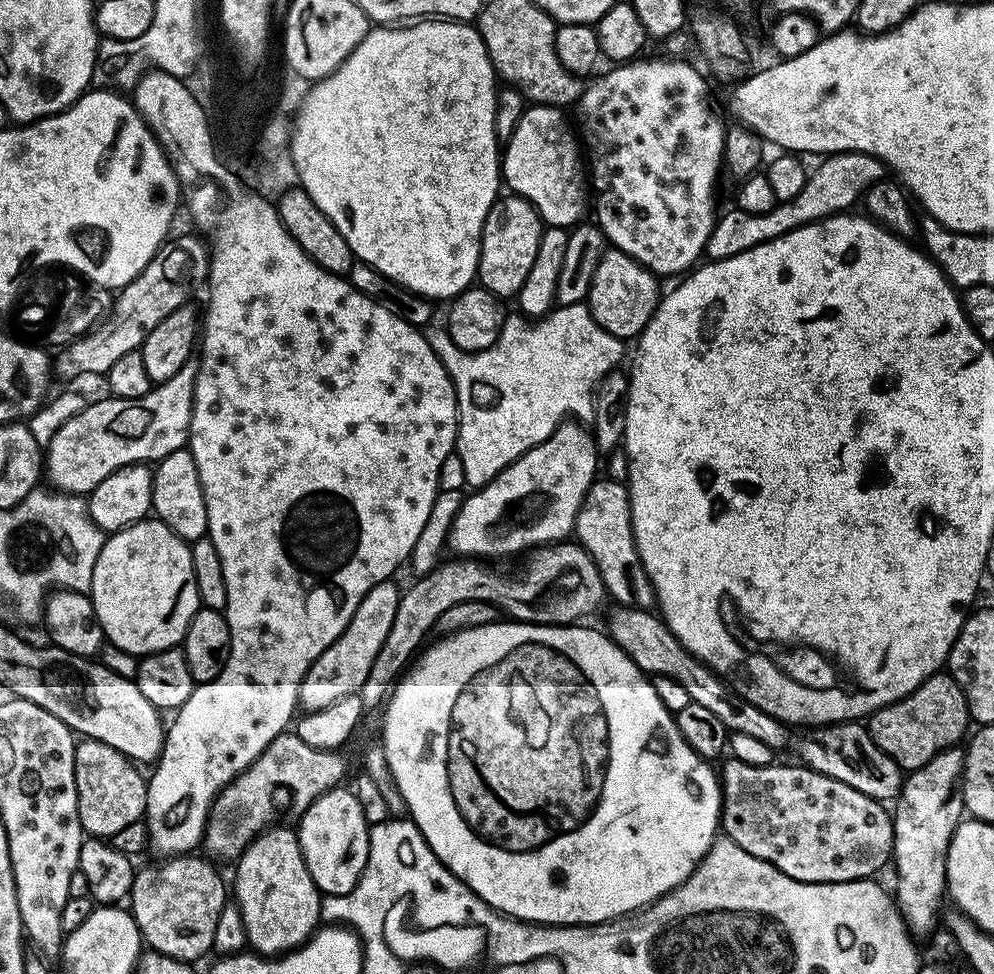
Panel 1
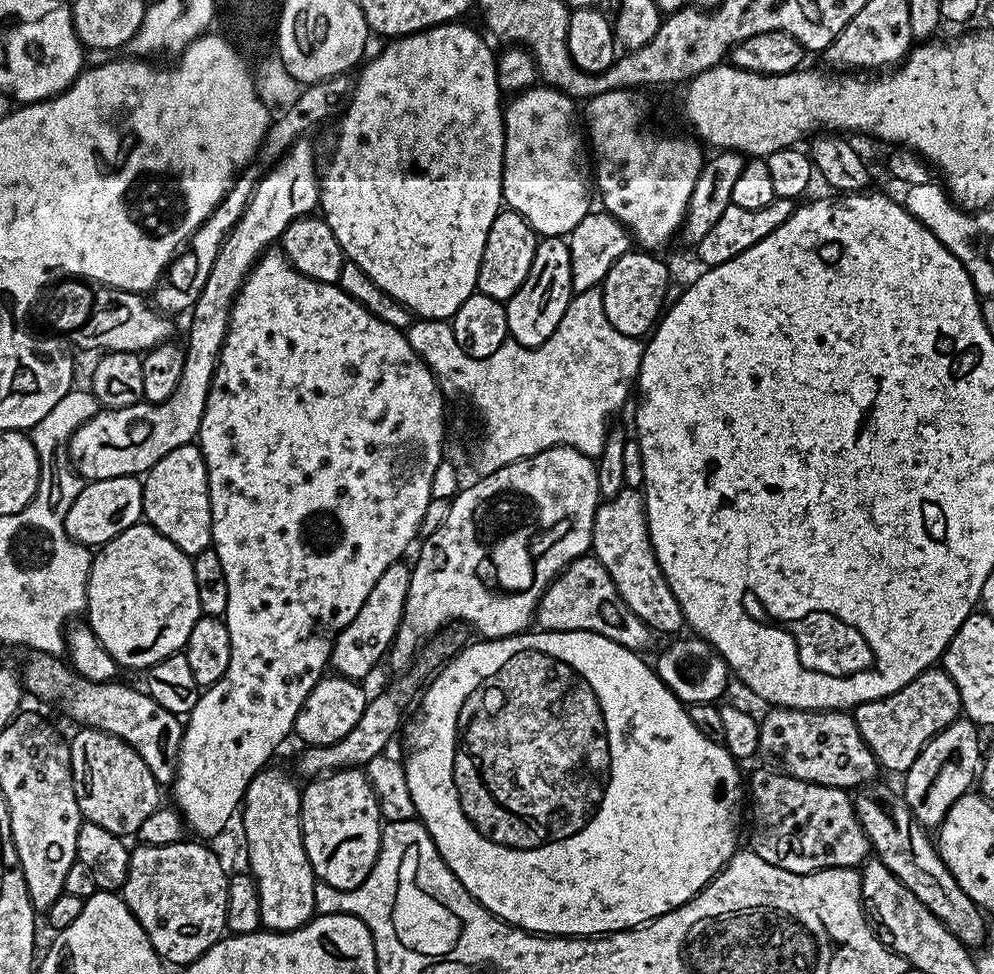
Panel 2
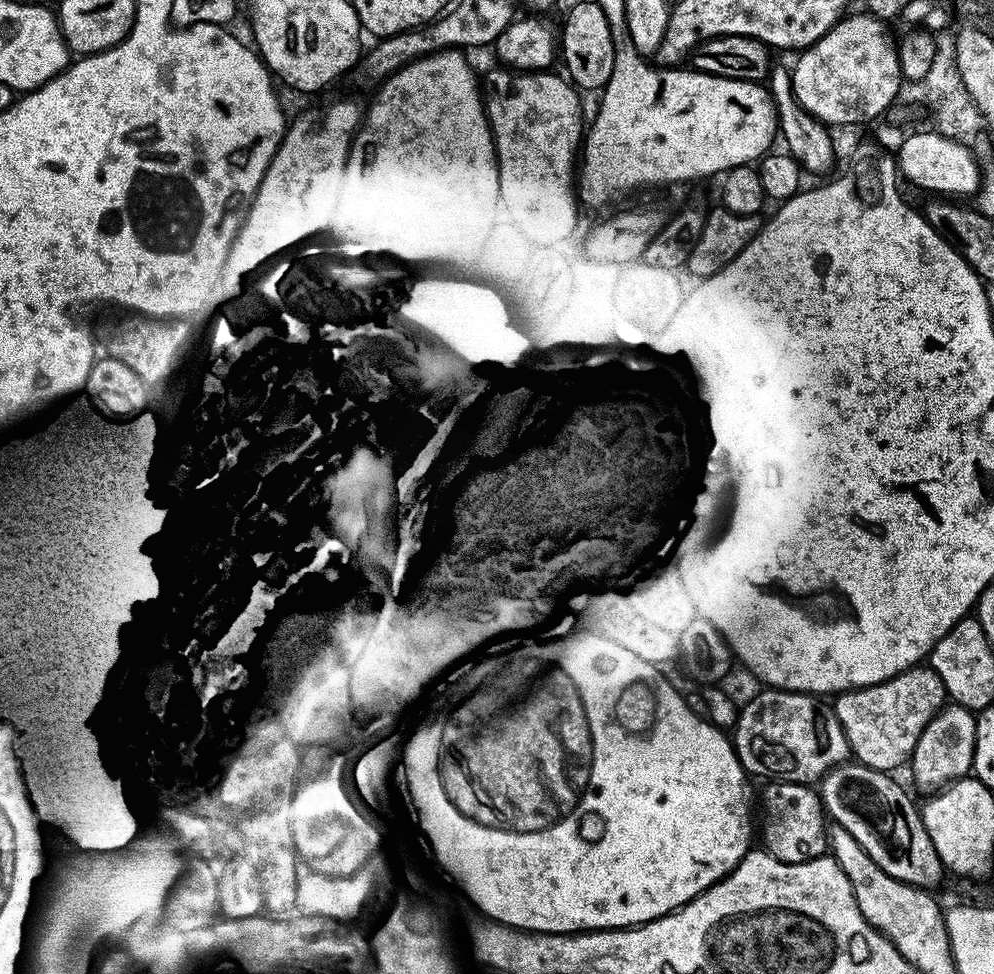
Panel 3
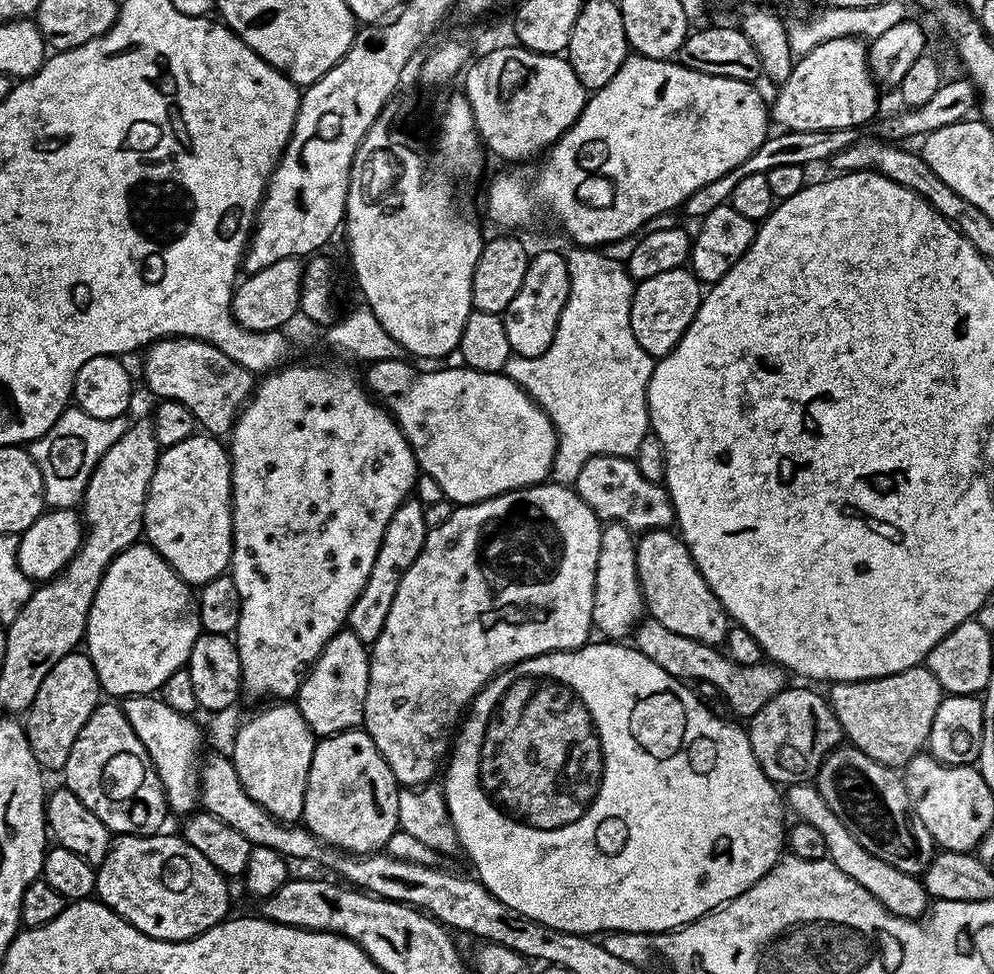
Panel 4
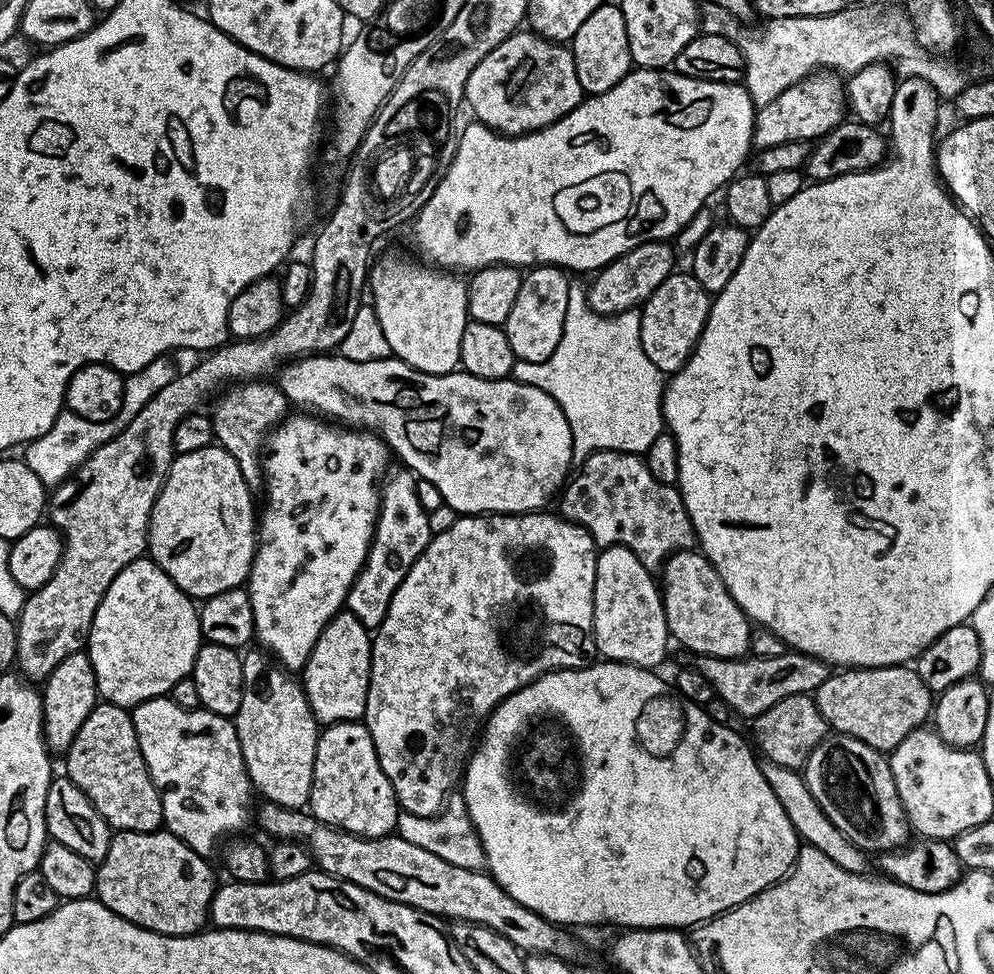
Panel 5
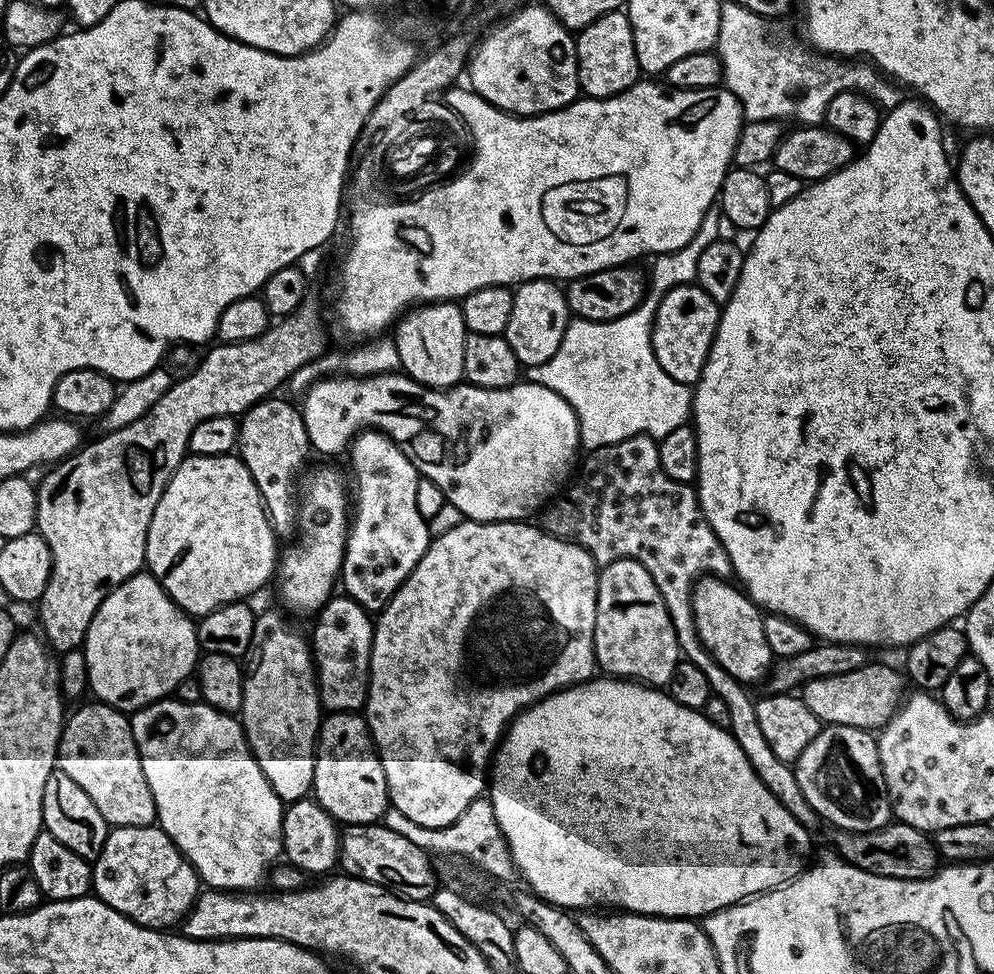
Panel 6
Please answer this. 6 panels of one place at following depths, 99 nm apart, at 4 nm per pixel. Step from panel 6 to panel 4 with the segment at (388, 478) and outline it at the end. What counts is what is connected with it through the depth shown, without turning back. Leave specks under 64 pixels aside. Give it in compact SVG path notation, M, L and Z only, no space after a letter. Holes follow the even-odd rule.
M409 498L402 506L398 506L398 510L394 510L386 526L386 534L378 546L378 558L374 562L374 570L370 570L370 578L366 578L366 586L348 615L347 627L354 634L358 634L358 638L364 644L372 645L378 634L382 634L386 626L386 614L390 614L394 594L398 594L398 582L403 578L404 572L410 570L410 566L422 550L424 539L428 537L429 529L426 526L424 509L425 505L420 500Z

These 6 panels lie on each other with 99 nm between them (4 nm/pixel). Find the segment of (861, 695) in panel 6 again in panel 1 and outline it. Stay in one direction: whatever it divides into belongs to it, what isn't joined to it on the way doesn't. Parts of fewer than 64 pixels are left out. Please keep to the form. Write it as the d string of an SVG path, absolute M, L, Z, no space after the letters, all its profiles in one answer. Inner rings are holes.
M944 670L922 682L922 686L918 686L906 698L879 708L866 720L868 733L874 742L878 742L878 746L882 746L882 750L886 750L886 754L890 754L890 758L894 758L896 765L905 773L926 766L934 754L957 747L969 731L968 724L968 698L958 682Z

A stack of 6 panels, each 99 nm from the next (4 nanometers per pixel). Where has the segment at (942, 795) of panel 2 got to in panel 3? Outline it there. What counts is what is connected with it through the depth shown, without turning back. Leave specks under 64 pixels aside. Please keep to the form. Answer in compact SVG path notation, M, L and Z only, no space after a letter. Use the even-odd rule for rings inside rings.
M945 707L926 726L922 738L918 738L918 746L912 751L910 769L917 786L924 794L935 794L955 780L965 779L972 772L975 749L976 716L966 708Z

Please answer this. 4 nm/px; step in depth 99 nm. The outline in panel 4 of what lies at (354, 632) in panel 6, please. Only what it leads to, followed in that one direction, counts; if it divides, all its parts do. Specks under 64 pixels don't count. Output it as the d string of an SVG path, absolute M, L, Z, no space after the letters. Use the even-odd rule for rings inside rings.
M341 630L326 642L324 652L312 665L308 677L294 697L296 709L306 718L312 735L317 738L359 729L364 722L364 707L370 682L369 645L362 643L358 634Z

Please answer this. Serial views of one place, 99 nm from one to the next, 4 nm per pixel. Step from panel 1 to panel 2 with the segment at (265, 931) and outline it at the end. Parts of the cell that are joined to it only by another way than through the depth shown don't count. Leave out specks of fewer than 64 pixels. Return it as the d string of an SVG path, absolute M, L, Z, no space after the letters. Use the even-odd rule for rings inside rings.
M265 767L263 772L259 772L244 792L242 815L246 828L246 841L249 842L247 867L258 888L261 925L270 932L293 932L295 928L307 924L316 912L314 890L318 881L316 875L312 873L310 858L304 849L304 835L300 829L301 785L299 783L296 785L292 781L290 773L272 767Z

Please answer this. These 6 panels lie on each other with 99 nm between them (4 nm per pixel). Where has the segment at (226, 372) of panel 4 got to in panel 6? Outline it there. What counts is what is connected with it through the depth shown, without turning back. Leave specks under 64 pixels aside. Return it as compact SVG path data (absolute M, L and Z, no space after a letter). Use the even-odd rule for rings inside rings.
M276 399L260 400L239 417L238 455L246 470L250 470L250 478L254 478L258 494L262 494L272 529L277 537L284 538L298 528L298 500L294 493L298 488L298 477L305 471L304 459L310 453L310 445L303 411L288 400Z

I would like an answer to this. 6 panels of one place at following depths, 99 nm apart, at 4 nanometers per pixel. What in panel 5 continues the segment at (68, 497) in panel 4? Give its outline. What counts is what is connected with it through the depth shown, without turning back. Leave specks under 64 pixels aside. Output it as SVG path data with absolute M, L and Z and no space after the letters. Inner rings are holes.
M167 355L159 356L154 362L142 366L142 370L131 373L124 382L124 397L122 398L122 410L114 414L114 418L106 418L106 422L90 422L86 418L78 418L78 414L67 410L61 411L59 418L50 426L46 434L38 439L32 440L29 444L23 445L22 459L34 474L46 486L55 486L67 480L80 465L88 461L88 457L94 454L106 442L110 442L127 424L162 390L162 386L170 386L170 382L177 376L178 368L168 361Z

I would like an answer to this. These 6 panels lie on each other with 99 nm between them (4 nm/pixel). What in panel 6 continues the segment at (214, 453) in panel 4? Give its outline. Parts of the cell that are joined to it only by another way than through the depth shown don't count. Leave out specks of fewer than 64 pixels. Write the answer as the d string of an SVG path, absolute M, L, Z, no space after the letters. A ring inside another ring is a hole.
M189 454L174 470L158 506L154 506L144 558L147 571L160 581L172 601L189 616L199 618L227 604L247 601L267 580L269 583L278 567L276 543L278 537L268 521L262 494L258 494L258 486L254 486L254 478L239 455Z

